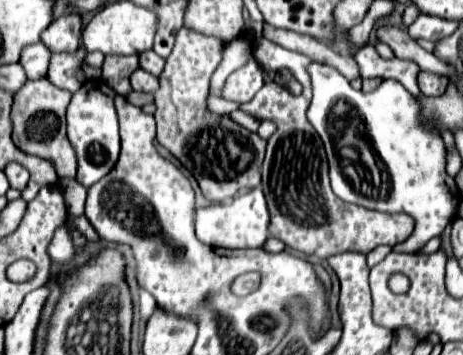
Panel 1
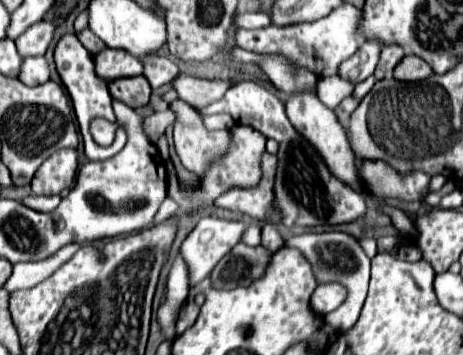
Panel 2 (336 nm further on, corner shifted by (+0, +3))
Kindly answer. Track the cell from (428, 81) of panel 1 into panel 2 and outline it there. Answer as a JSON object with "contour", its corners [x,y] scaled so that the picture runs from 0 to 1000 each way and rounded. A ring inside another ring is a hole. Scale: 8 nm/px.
{"contour":[[[870,158],[870,169],[853,186],[849,214],[870,231],[901,231],[918,225],[931,208],[931,192],[922,175],[914,175],[901,158]]]}

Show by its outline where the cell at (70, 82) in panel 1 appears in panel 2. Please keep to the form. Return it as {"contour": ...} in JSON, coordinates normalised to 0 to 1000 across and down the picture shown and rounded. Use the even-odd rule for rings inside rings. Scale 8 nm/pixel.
{"contour":[[[71,158],[71,163],[54,163],[45,180],[45,203],[41,203],[41,225],[58,242],[80,242],[106,225],[106,186],[102,169],[93,158]]]}

